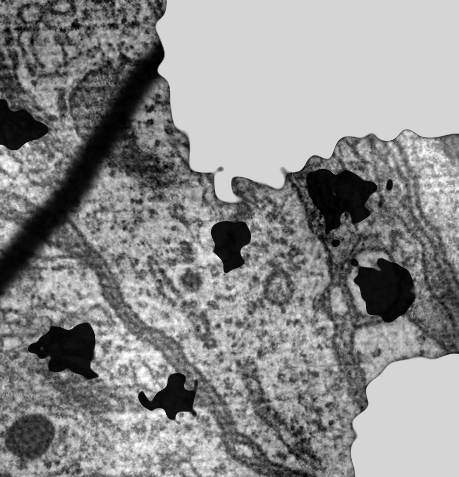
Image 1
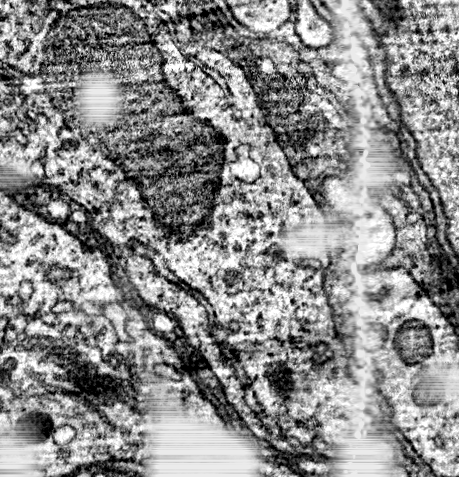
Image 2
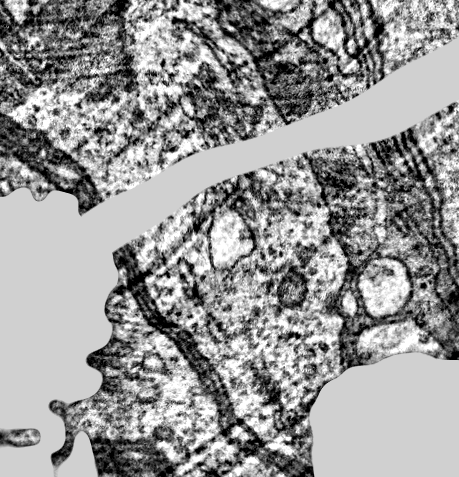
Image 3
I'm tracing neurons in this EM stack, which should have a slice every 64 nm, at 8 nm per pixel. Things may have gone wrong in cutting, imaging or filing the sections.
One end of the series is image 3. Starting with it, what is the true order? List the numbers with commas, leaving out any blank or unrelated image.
3, 1, 2

